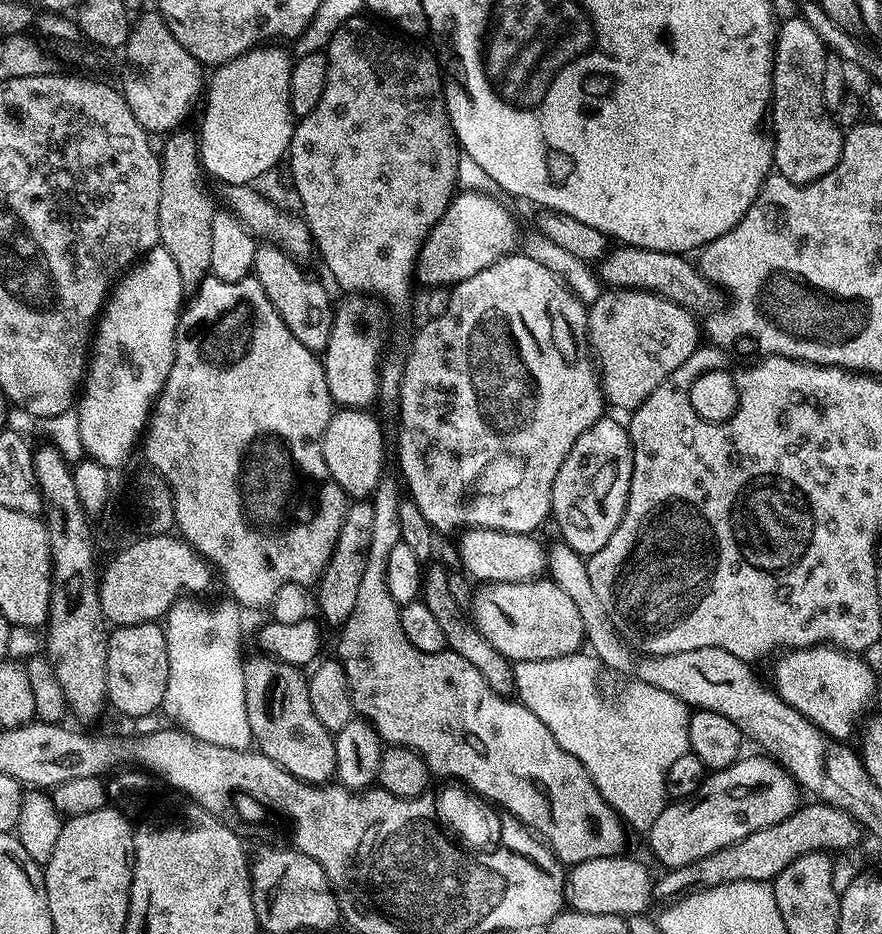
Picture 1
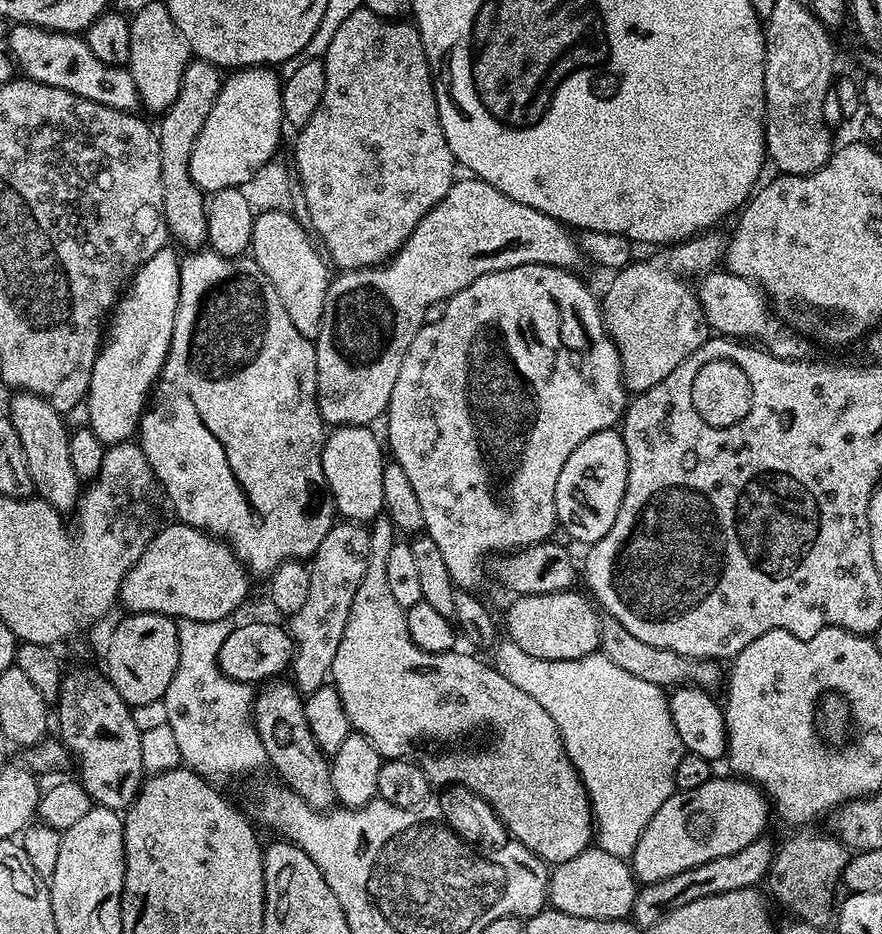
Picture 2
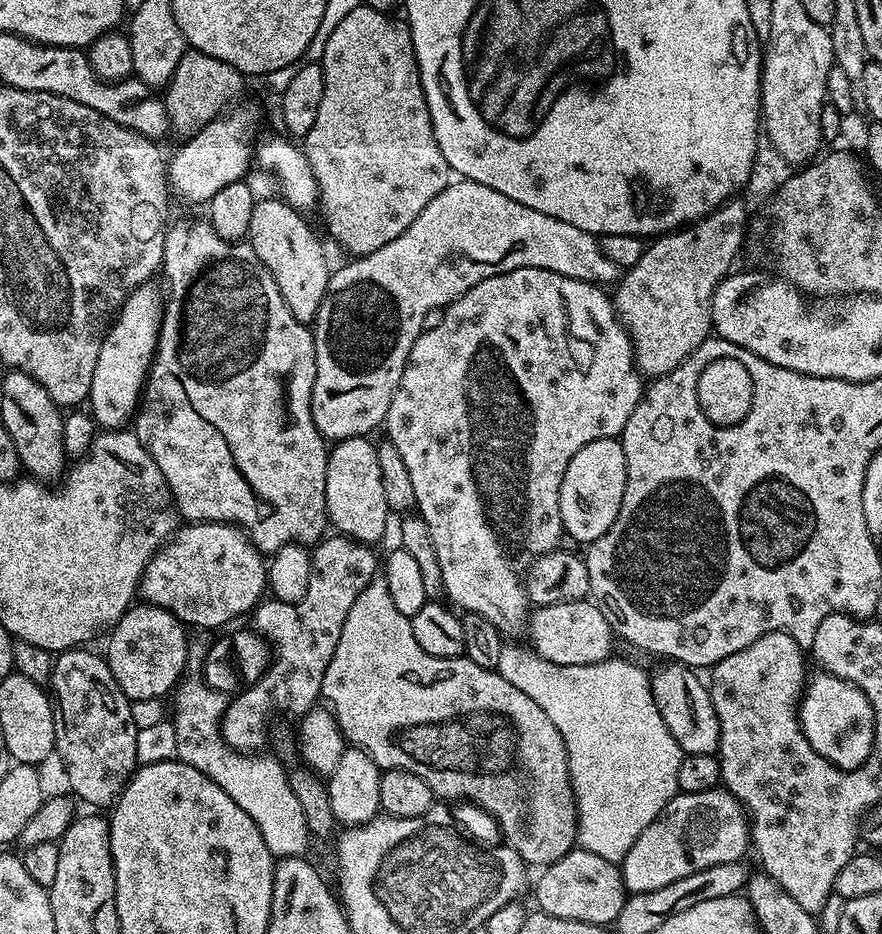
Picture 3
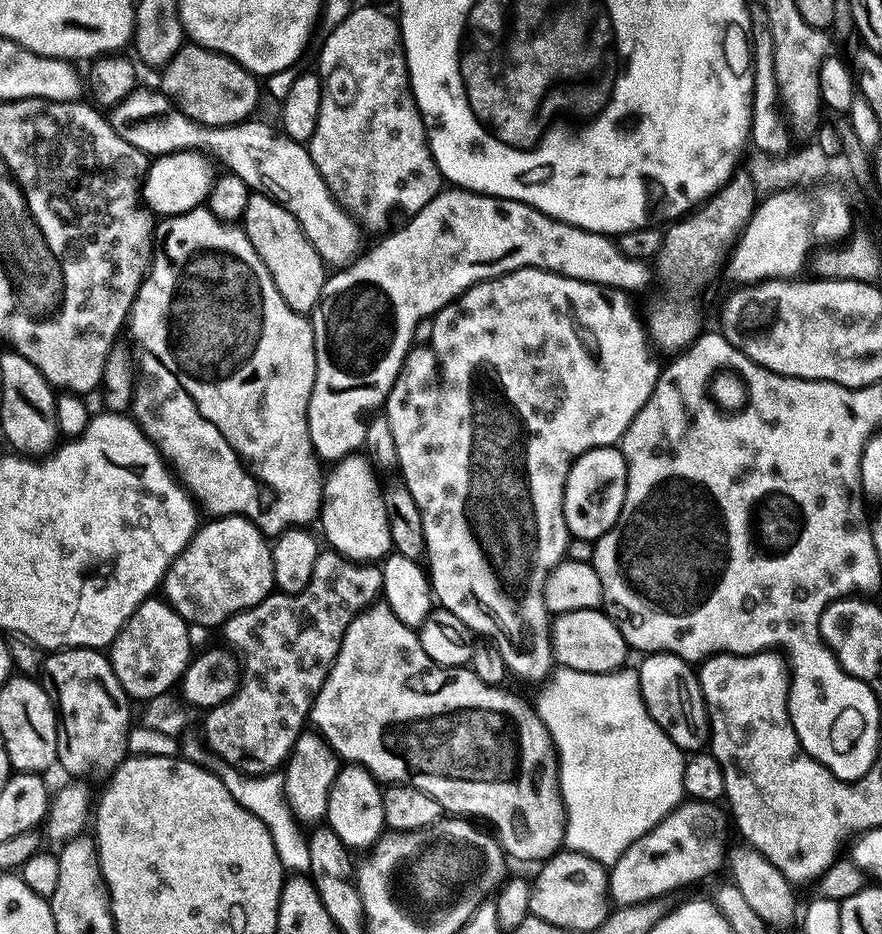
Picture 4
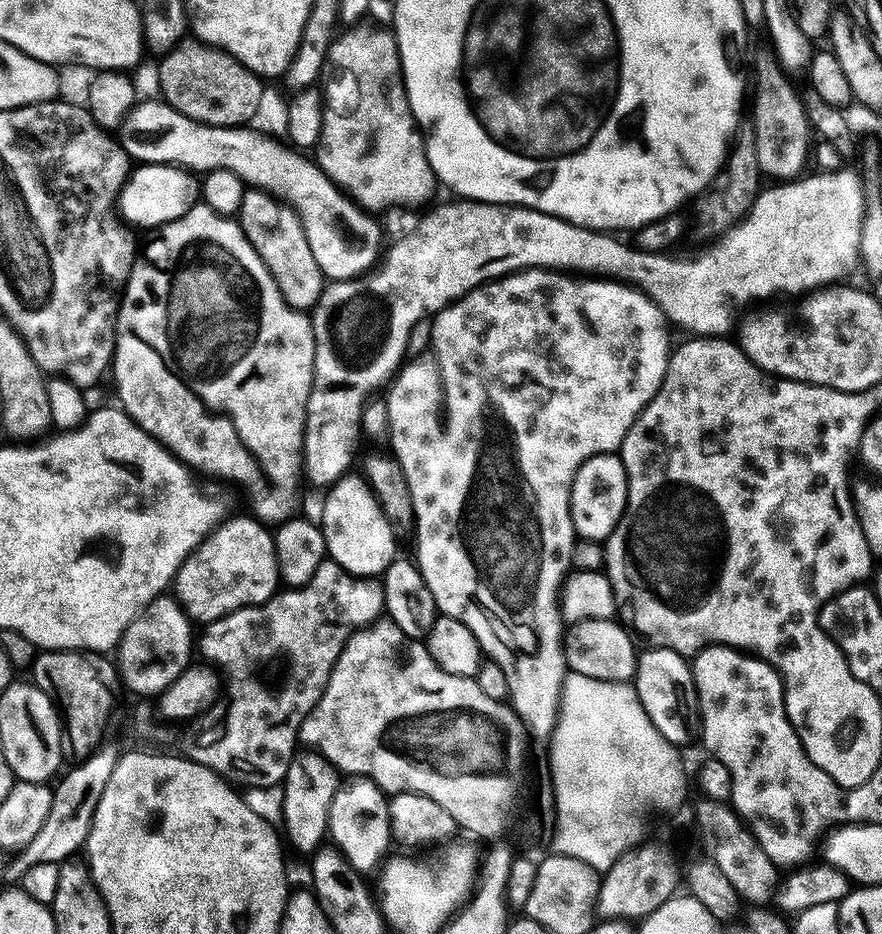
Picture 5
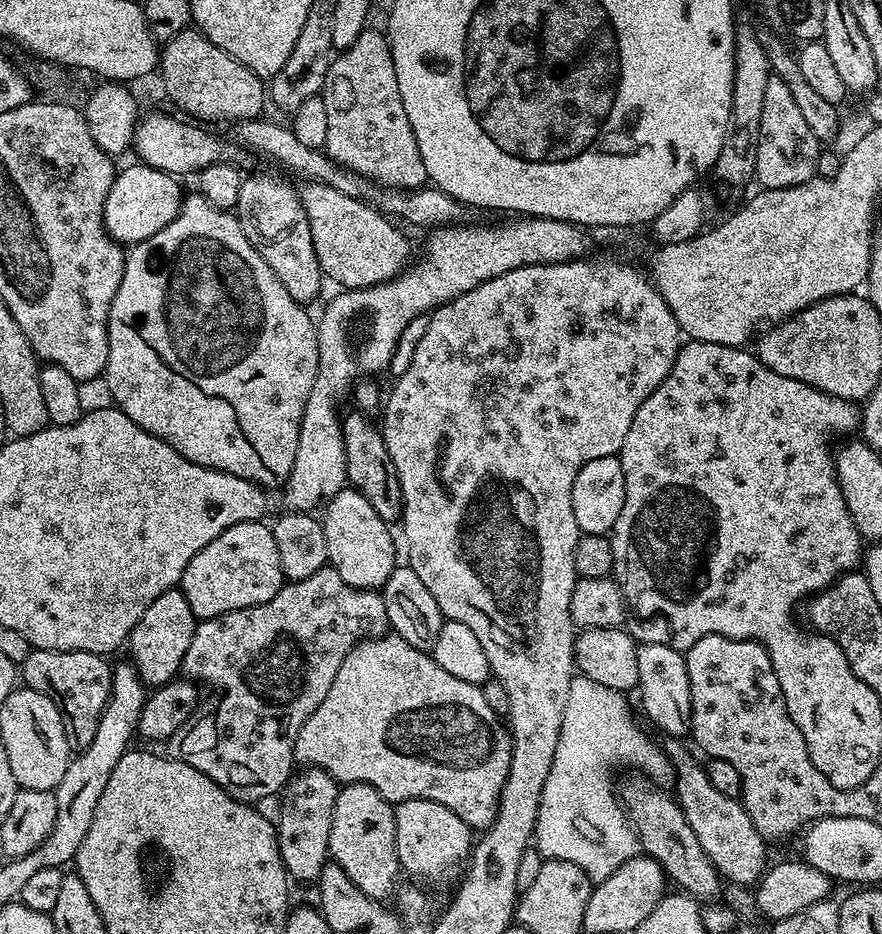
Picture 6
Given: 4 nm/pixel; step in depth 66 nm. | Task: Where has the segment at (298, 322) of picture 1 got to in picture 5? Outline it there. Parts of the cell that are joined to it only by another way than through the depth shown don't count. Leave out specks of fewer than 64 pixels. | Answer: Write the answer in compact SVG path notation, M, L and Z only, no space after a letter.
M259 190L245 191L242 206L238 213L238 223L244 237L254 246L258 258L270 270L282 298L291 308L311 310L316 307L318 298L326 287L326 278L314 262L314 254L310 251L310 242L302 230L302 222L296 217L293 208L289 208L282 200L277 200L268 192Z

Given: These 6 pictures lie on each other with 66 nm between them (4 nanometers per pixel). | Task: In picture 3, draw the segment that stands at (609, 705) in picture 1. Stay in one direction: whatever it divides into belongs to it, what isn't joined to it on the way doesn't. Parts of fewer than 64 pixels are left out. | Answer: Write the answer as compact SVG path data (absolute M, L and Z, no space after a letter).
M505 643L495 671L499 672L502 678L506 678L506 682L510 682L510 686L518 686L518 690L522 690L522 694L534 698L534 702L538 702L538 706L542 706L542 710L546 710L550 722L554 722L554 726L558 726L558 730L562 734L564 745L568 751L568 769L572 775L572 789L576 795L576 830L579 847L599 856L623 858L630 850L630 846L634 846L638 834L642 834L642 830L646 830L646 826L650 826L650 822L654 822L660 816L663 808L678 794L676 787L678 766L686 754L680 749L678 742L674 742L674 734L670 734L670 730L666 730L666 722L662 722L662 714L658 714L649 673L647 671L644 673L638 665L631 664L628 660L616 660L617 658L609 658L586 666L562 666L544 660L536 655L535 651L529 650L527 647L525 647L526 649L519 648L516 644L519 643Z

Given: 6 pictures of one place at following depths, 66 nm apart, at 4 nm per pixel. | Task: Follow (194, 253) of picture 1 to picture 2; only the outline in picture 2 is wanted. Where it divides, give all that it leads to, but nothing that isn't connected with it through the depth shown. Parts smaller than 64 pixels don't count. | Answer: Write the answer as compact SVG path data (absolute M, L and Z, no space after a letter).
M189 59L182 74L178 96L168 107L167 112L159 117L158 135L160 137L160 161L162 162L162 206L164 221L168 224L168 235L184 250L200 250L208 239L208 209L205 193L190 178L190 154L194 142L210 118L210 110L220 93L222 83L221 69L208 60Z

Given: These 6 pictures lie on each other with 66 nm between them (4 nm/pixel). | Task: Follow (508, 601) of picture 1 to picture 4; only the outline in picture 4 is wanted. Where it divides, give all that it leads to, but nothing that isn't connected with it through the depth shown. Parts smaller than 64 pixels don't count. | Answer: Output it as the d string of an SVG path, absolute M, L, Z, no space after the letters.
M587 608L586 610L562 612L551 621L550 627L552 629L552 654L559 667L582 670L590 674L614 672L625 667L624 659L630 654L629 644L624 641L624 636L620 633L620 628L616 625L615 619L611 615L607 616L604 610Z

